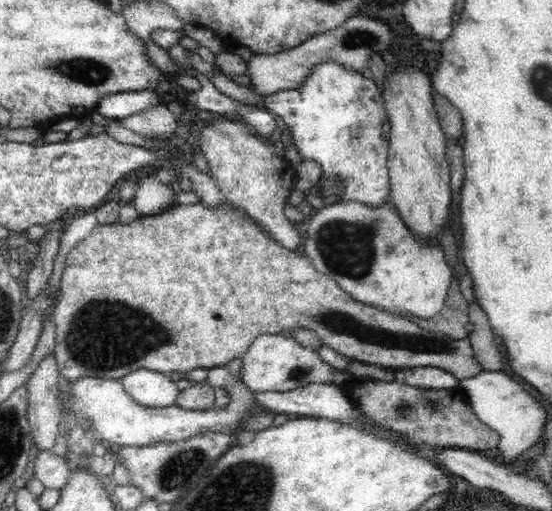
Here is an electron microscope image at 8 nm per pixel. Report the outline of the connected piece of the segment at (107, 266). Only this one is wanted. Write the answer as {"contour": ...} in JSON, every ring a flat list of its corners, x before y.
{"contour":[[200,201,189,206,176,204,156,215,139,217,128,225,120,223,96,225,86,239,80,241,76,247,68,252,60,283,62,284,62,295,55,307,56,343,54,352,59,373,70,383,86,376,119,380,142,368,169,375,172,371,184,373,184,371,192,371,192,369,199,367,208,369,225,366,233,359,242,358,251,346,253,339,259,335,289,335,297,329,308,329,314,332,323,340,324,346,332,348,350,360,379,365,383,368,387,367,392,371,406,368,436,367,456,376,458,381,474,377,482,371,482,367,478,365,478,361,472,355,472,347,470,347,468,339,448,338,446,334,424,330,410,319,398,318,398,316,380,311,374,306,368,307,366,304,358,302,351,295,348,295,348,292,344,292,334,280,317,272,312,265,312,260,303,251,289,250,280,245,243,213,236,212,234,209,232,211,228,207,210,209]]}

